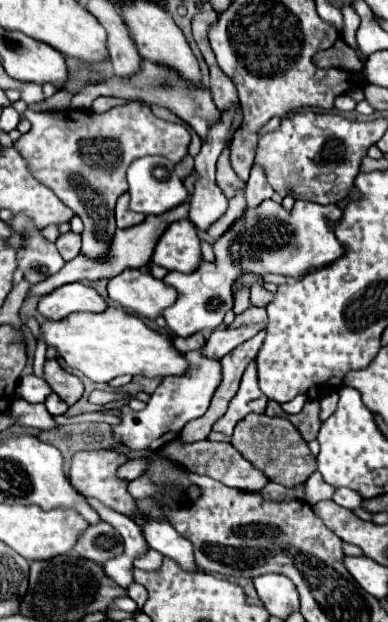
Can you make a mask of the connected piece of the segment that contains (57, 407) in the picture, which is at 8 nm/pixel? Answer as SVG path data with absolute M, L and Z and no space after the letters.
M52 394L50 398L46 398L46 408L48 408L48 412L50 412L52 416L60 416L60 414L66 414L68 404L62 402L56 394Z

